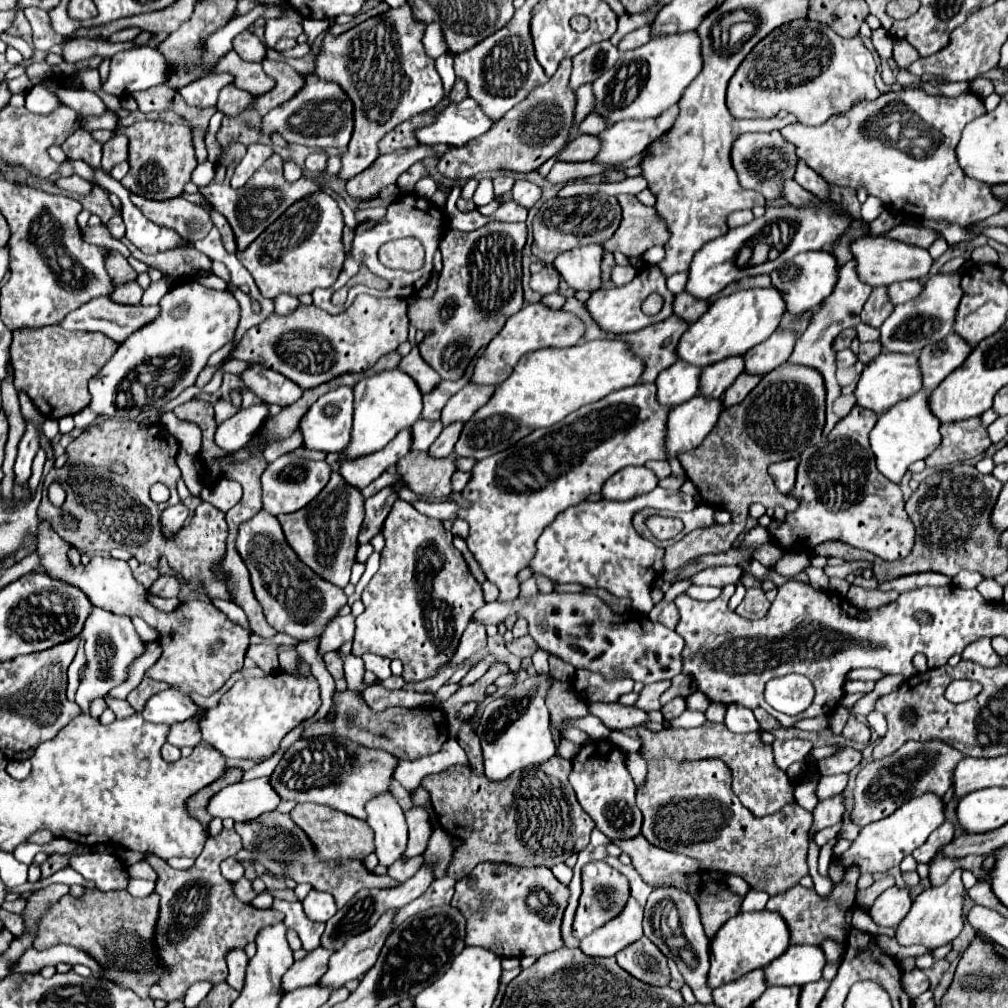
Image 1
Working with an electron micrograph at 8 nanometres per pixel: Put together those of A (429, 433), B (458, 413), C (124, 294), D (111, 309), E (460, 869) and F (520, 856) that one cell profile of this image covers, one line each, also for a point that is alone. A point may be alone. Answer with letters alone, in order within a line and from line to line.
A
B
C
D
E F

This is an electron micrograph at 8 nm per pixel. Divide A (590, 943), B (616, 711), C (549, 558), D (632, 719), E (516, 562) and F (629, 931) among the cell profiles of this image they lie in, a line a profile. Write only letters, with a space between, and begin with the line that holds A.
A F
B D
C
E

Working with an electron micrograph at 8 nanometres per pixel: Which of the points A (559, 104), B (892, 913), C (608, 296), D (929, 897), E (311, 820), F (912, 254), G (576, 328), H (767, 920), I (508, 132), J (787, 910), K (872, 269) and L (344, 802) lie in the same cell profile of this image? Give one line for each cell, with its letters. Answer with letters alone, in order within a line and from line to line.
A I
B
C
D
E
F K
G
H
J
L

